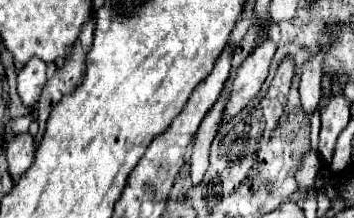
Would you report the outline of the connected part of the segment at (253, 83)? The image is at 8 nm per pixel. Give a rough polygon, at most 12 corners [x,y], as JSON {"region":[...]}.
{"region":[[264,39],[236,73],[224,123],[260,91],[276,51]]}

